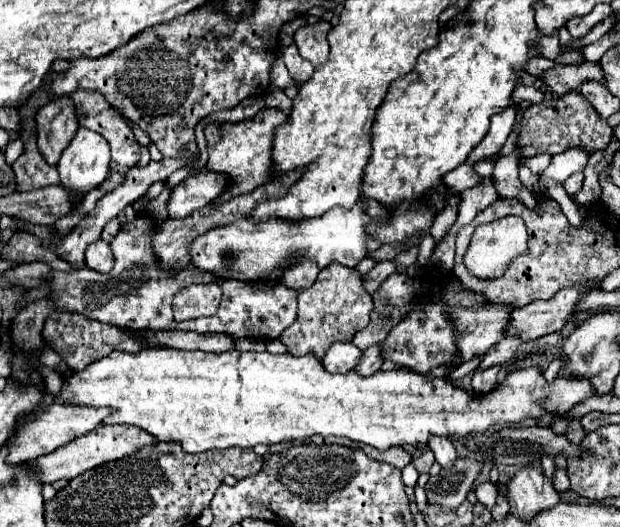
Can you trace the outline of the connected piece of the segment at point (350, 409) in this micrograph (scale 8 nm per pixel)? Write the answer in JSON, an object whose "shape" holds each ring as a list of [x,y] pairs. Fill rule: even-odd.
{"shape":[[[151,347],[151,349],[143,349],[139,353],[125,353],[125,351],[113,351],[111,355],[91,363],[91,367],[85,367],[81,371],[73,371],[71,375],[65,375],[63,379],[63,387],[61,387],[61,395],[59,401],[65,405],[75,405],[75,407],[109,407],[113,413],[105,419],[105,425],[135,425],[143,431],[147,431],[149,435],[155,437],[157,443],[179,443],[181,449],[185,453],[205,453],[209,449],[229,449],[229,447],[255,447],[259,443],[263,445],[275,445],[275,443],[283,443],[283,441],[303,441],[309,439],[311,435],[319,433],[323,437],[327,435],[337,435],[337,437],[349,437],[353,441],[371,445],[379,451],[385,451],[393,445],[401,445],[401,443],[409,443],[409,445],[417,445],[417,443],[427,443],[429,435],[445,435],[445,437],[453,437],[453,439],[465,439],[467,435],[475,433],[475,431],[485,431],[489,425],[493,423],[519,423],[523,419],[537,419],[541,415],[565,415],[573,405],[577,405],[579,401],[587,399],[595,395],[593,385],[587,379],[563,379],[557,377],[553,383],[547,383],[543,373],[537,367],[531,369],[521,369],[521,371],[513,371],[499,389],[491,391],[489,395],[481,395],[481,397],[469,397],[463,389],[453,387],[447,379],[427,379],[425,375],[419,375],[411,369],[393,369],[393,371],[377,371],[371,377],[361,377],[355,371],[349,371],[345,375],[333,375],[329,371],[323,369],[321,361],[315,359],[313,355],[301,355],[301,357],[293,357],[293,355],[273,355],[273,353],[251,353],[251,351],[225,351],[225,353],[205,353],[205,351],[181,351],[181,349],[167,349],[167,347]]]}

